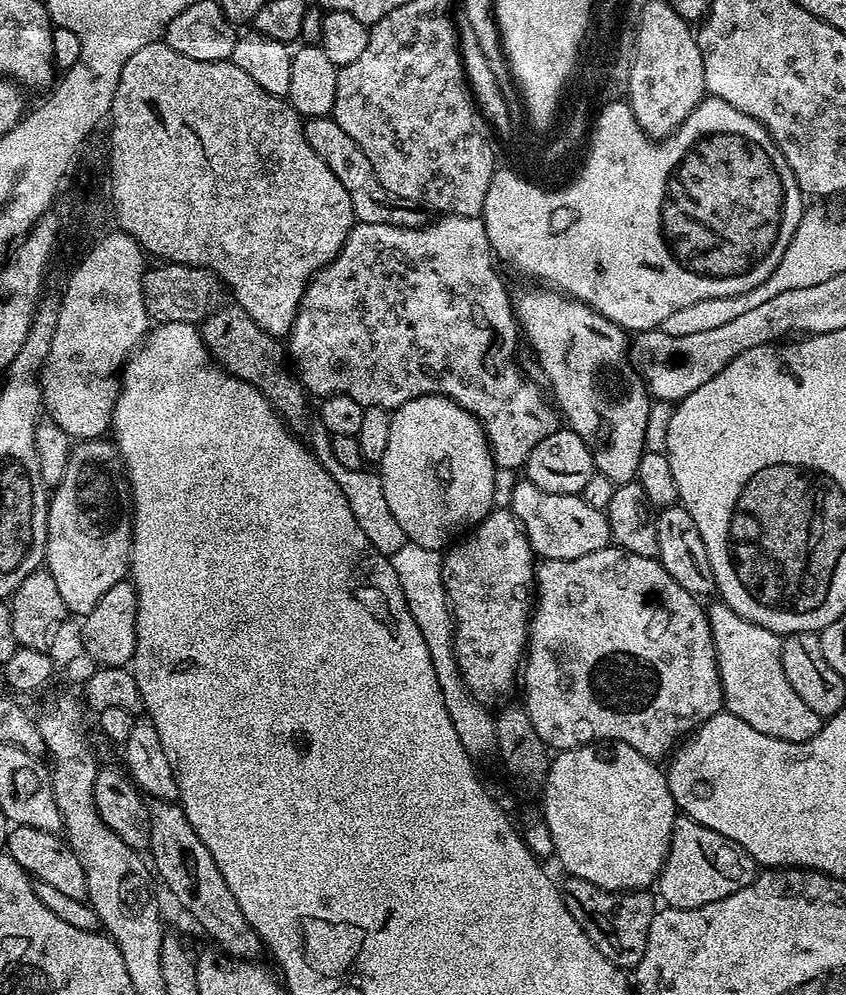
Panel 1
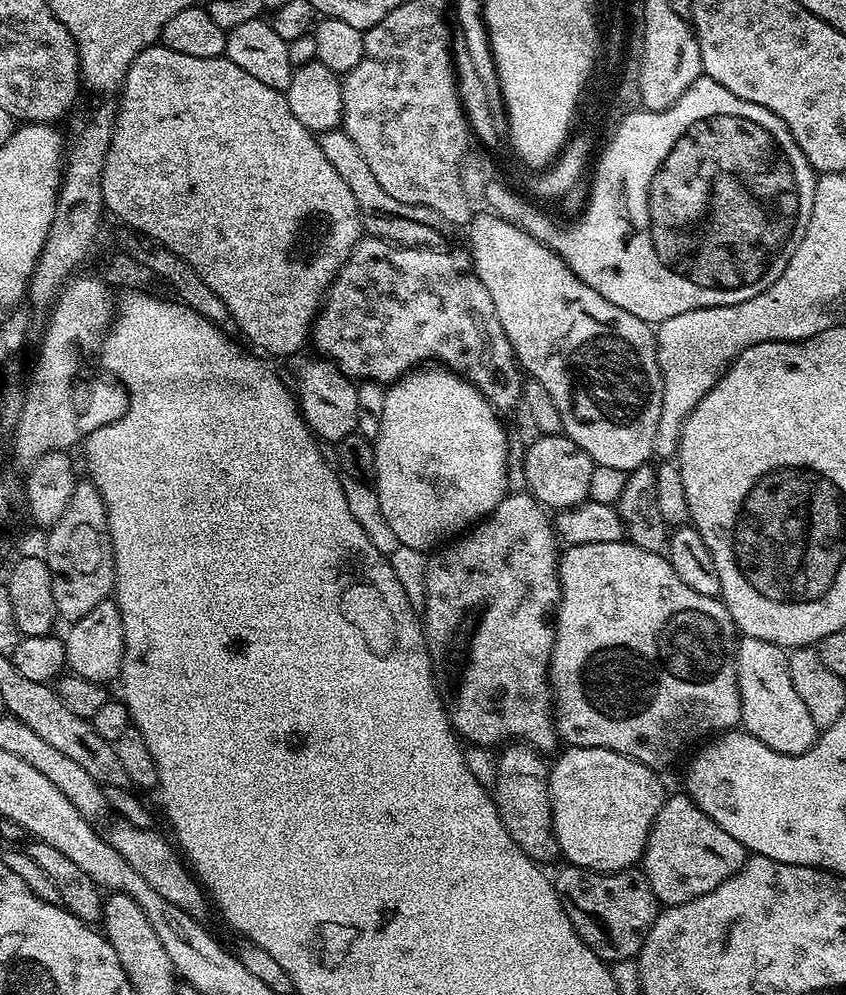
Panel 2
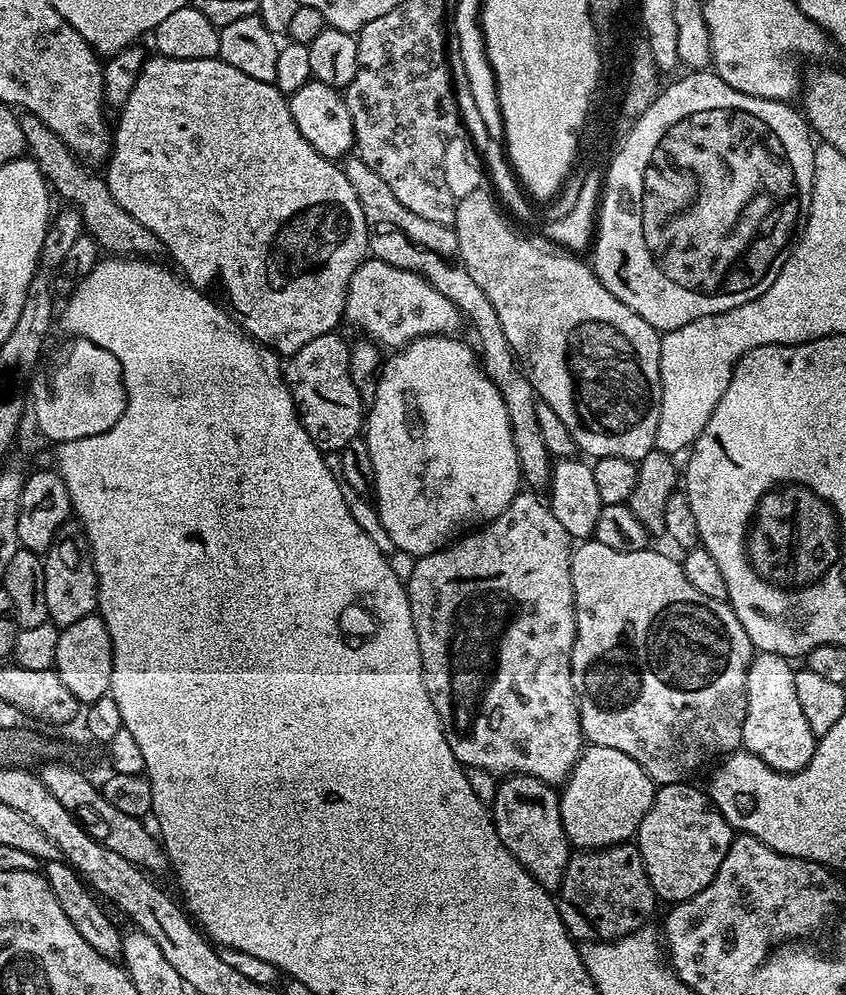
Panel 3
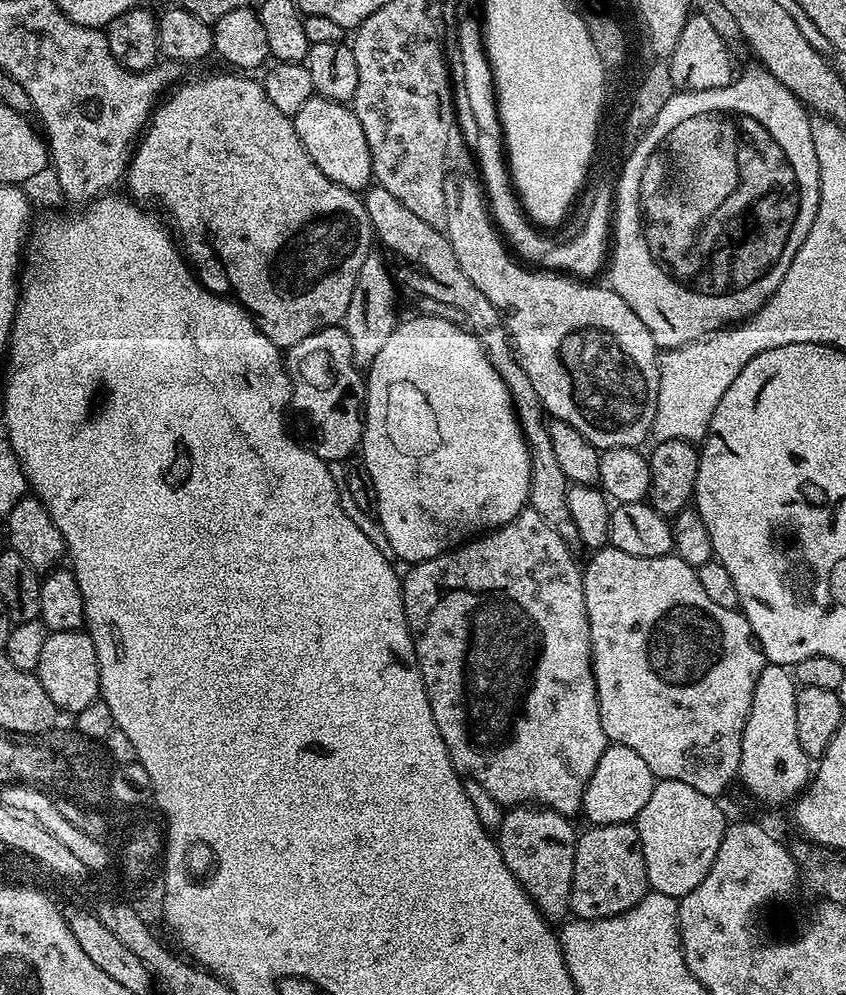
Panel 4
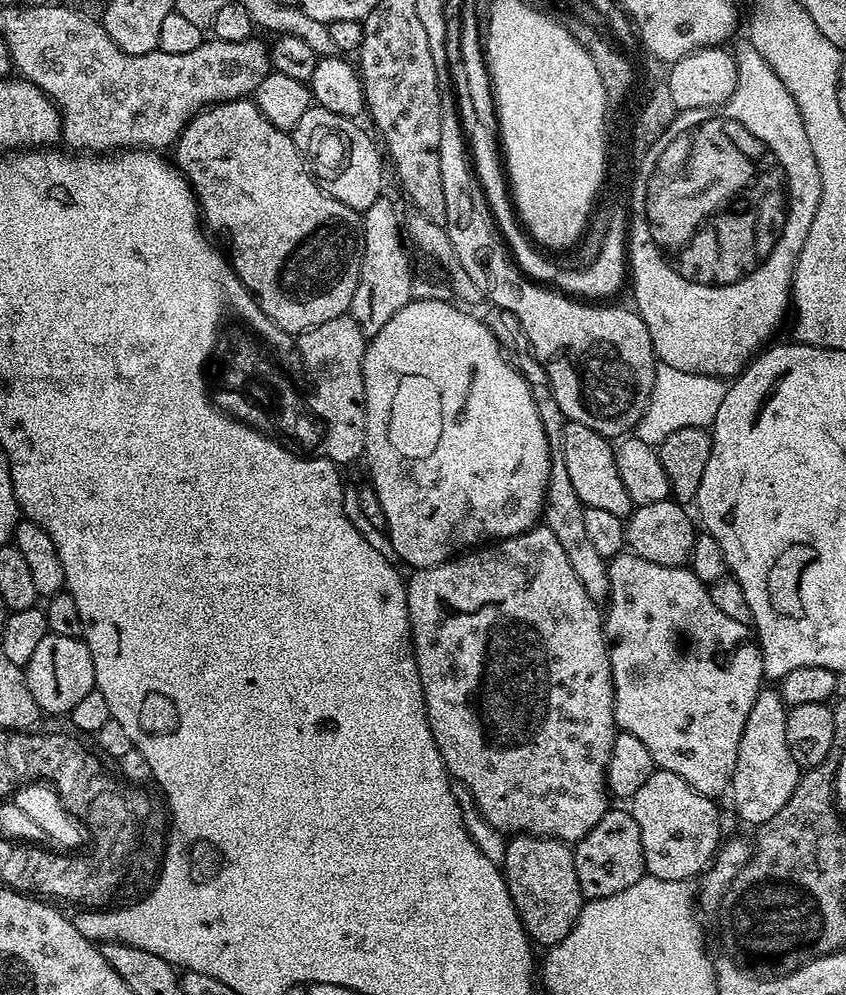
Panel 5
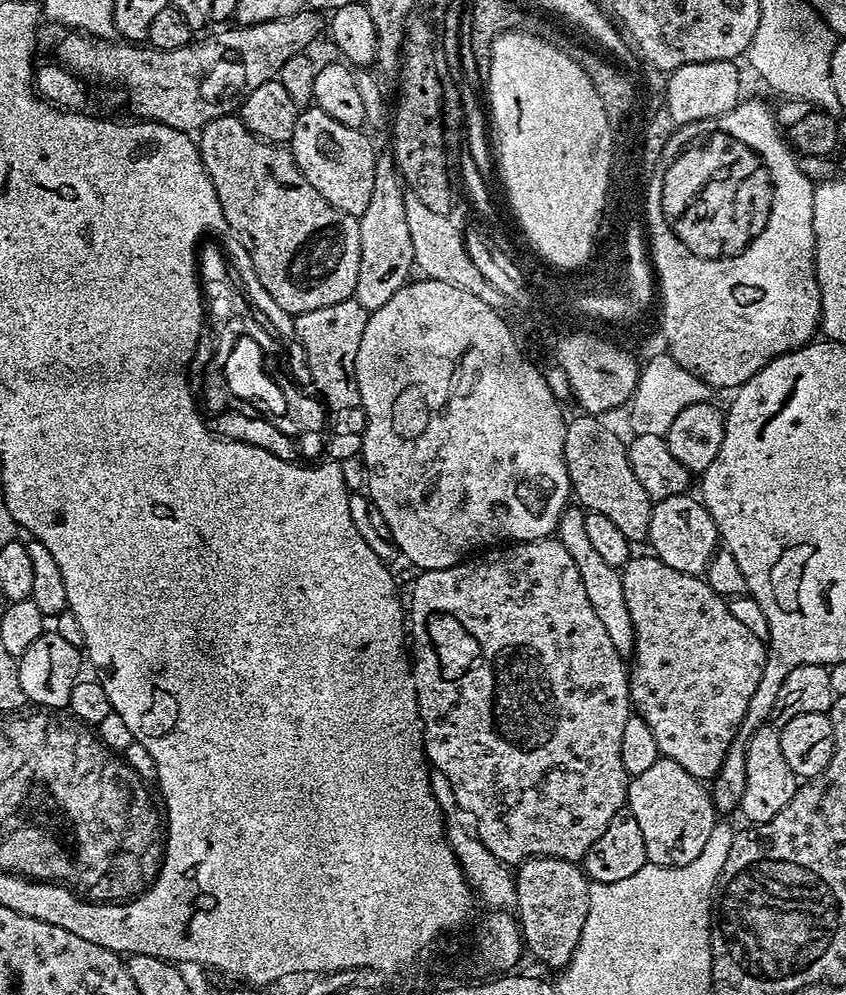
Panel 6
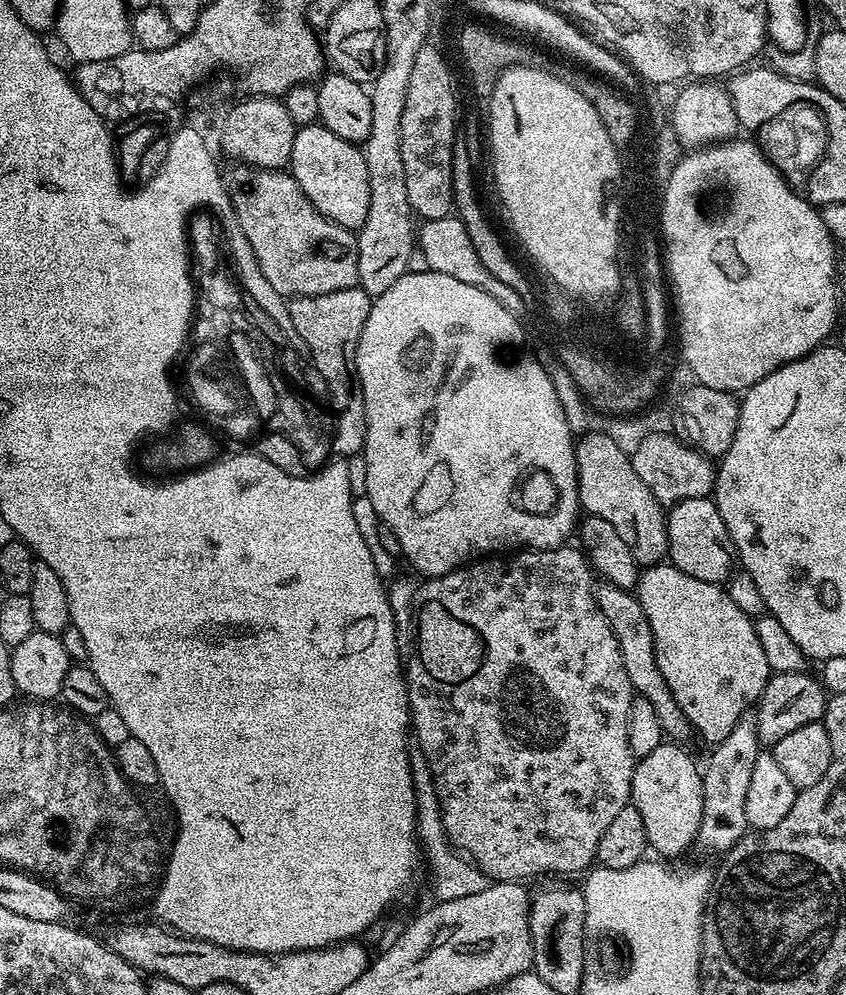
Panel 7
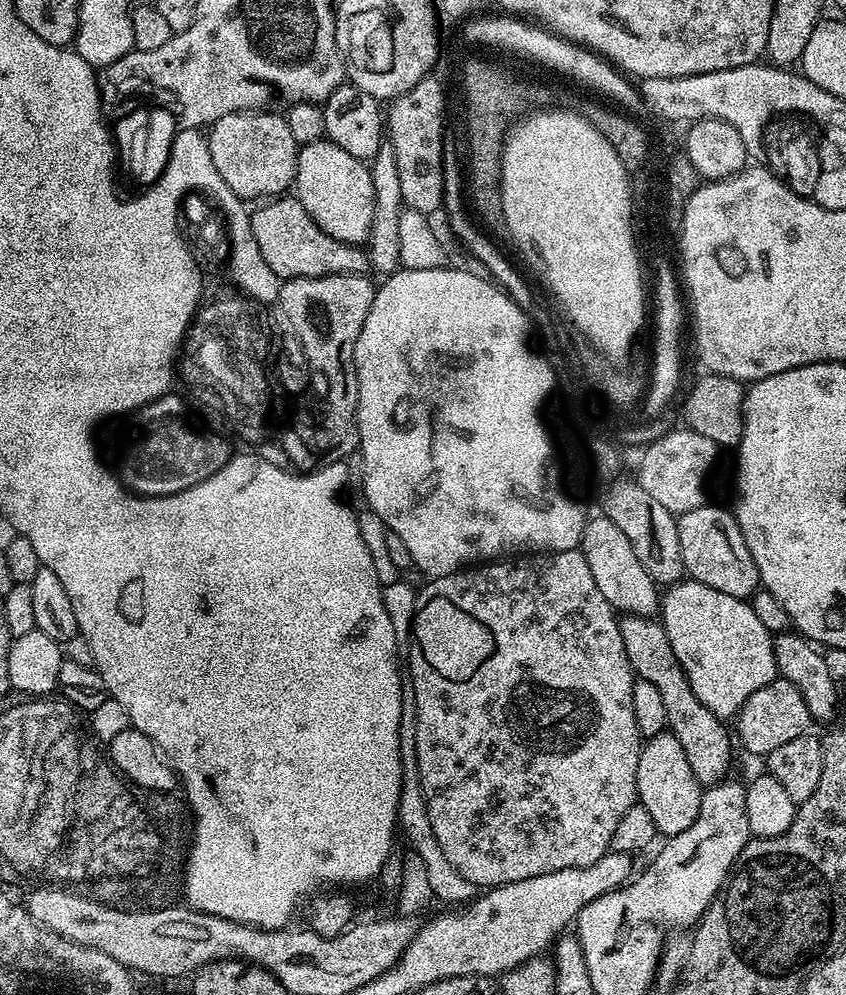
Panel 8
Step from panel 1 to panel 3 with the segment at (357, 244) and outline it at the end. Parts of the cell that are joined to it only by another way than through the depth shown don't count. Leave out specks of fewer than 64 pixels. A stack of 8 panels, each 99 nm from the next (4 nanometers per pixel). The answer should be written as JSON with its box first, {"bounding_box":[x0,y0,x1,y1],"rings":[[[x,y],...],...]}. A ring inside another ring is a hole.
{"bounding_box":[344,258,462,350],"rings":[[[375,258],[365,259],[350,278],[344,320],[361,328],[363,335],[381,349],[399,350],[423,336],[452,336],[462,324],[462,313],[417,272],[390,266]]]}

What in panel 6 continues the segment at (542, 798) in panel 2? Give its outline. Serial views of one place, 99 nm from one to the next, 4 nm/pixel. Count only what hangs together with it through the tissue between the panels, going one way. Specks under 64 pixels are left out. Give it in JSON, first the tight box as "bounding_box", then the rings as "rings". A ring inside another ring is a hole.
{"bounding_box":[514,856,590,970],"rings":[[[535,856],[532,860],[525,860],[523,864],[515,869],[516,877],[516,906],[514,909],[515,915],[518,917],[520,926],[520,935],[526,945],[527,951],[532,951],[532,956],[536,960],[541,960],[548,968],[556,968],[555,970],[563,970],[570,962],[570,958],[574,954],[574,950],[578,946],[578,938],[582,934],[582,926],[586,926],[586,910],[590,910],[590,883],[587,876],[584,874],[583,867],[574,860],[562,860],[560,858],[550,858],[549,856]]]}

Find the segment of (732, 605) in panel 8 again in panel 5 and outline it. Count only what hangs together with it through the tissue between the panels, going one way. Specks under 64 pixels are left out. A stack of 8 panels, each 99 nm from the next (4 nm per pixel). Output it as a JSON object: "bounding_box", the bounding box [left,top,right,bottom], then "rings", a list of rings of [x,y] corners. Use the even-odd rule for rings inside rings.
{"bounding_box":[602,550,766,798],"rings":[[[625,550],[619,556],[613,556],[608,560],[608,573],[610,574],[610,590],[602,619],[604,634],[609,643],[608,657],[614,682],[614,698],[616,699],[614,702],[616,727],[621,732],[634,734],[634,738],[639,738],[642,741],[642,746],[646,746],[646,750],[650,750],[650,758],[659,771],[678,774],[678,778],[682,778],[682,782],[694,786],[694,790],[698,790],[698,794],[720,798],[723,792],[725,795],[732,787],[734,766],[738,762],[738,742],[742,742],[742,730],[746,730],[746,718],[750,718],[750,710],[754,707],[754,698],[758,698],[766,680],[760,645],[754,639],[749,625],[734,622],[734,618],[722,614],[722,610],[718,610],[718,606],[714,606],[708,593],[709,585],[704,584],[696,577],[691,567],[658,566],[658,562],[646,562],[641,556],[635,556],[631,550]]]}

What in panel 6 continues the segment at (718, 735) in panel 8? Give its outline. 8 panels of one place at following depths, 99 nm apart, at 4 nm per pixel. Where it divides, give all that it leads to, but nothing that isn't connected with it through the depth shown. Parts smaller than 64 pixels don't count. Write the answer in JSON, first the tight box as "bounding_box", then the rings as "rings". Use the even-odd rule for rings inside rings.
{"bounding_box":[554,506,636,658],"rings":[[[569,506],[564,509],[562,518],[558,518],[558,526],[554,533],[555,539],[566,546],[570,558],[574,558],[574,566],[578,566],[578,574],[582,574],[582,587],[586,589],[586,595],[590,597],[590,606],[594,606],[594,614],[606,629],[610,643],[618,654],[625,658],[631,657],[636,651],[636,639],[634,638],[634,622],[630,622],[630,610],[626,608],[626,590],[622,590],[621,569],[610,566],[594,551],[590,543],[590,537],[586,534],[585,509],[579,506]]]}

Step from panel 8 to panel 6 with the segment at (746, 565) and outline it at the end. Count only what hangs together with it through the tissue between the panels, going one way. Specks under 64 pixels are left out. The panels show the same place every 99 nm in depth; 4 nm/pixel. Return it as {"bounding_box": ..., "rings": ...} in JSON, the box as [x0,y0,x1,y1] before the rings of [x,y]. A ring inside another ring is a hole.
{"bounding_box":[646,495,720,576],"rings":[[[695,495],[671,496],[653,503],[646,544],[647,547],[652,547],[649,548],[651,555],[666,562],[670,570],[682,570],[682,574],[700,576],[708,569],[710,558],[718,550],[720,543],[714,518],[710,518],[706,506]]]}

